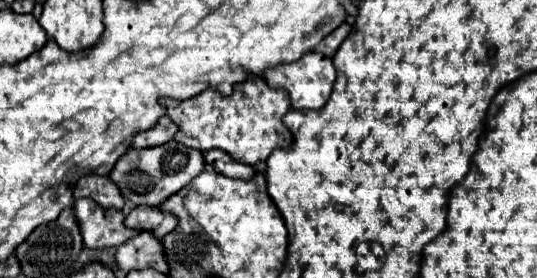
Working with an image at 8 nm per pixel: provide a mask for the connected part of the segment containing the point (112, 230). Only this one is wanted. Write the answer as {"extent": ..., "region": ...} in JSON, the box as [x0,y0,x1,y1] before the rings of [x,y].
{"extent":[74,200,142,248],"region":[[[76,200],[74,212],[82,230],[84,244],[88,248],[120,246],[134,238],[142,230],[132,230],[124,224],[124,214],[120,210],[102,210],[94,200]]]}

